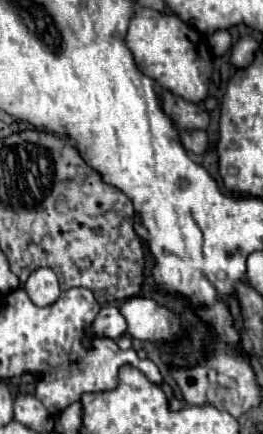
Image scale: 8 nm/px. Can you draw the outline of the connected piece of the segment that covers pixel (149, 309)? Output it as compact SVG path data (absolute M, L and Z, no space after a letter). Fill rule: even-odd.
M133 297L127 299L121 307L119 307L121 315L127 321L127 333L133 339L139 341L173 341L179 333L181 333L181 321L179 315L175 315L173 311L169 311L167 307L157 305L153 299L145 299L145 297Z

